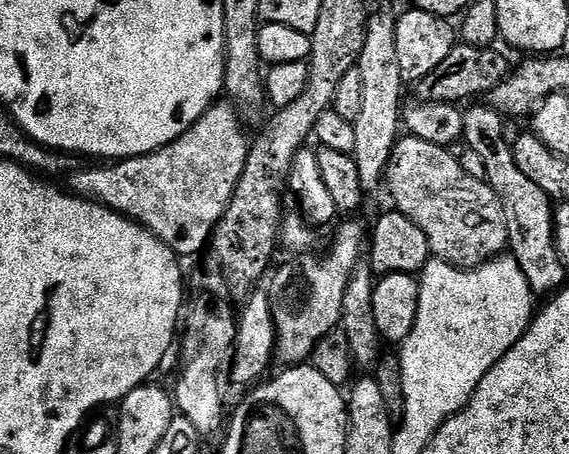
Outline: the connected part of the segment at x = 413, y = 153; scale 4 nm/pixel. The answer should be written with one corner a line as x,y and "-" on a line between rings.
404,135
397,140
392,149
391,164
386,172
386,192
399,212
405,213
415,225
422,227
433,258
458,265
462,269
474,269
478,265
491,261
508,249
508,232
502,203
487,181
479,181
462,171
459,156
445,146
426,143
411,135

